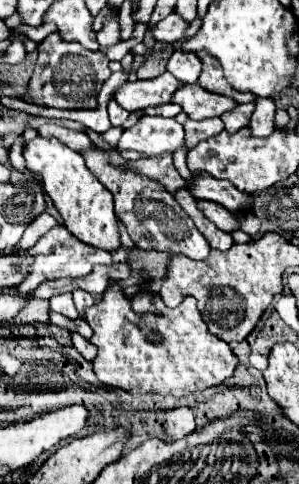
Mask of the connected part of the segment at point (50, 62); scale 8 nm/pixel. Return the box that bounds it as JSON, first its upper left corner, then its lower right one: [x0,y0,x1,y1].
[25,33,109,109]

